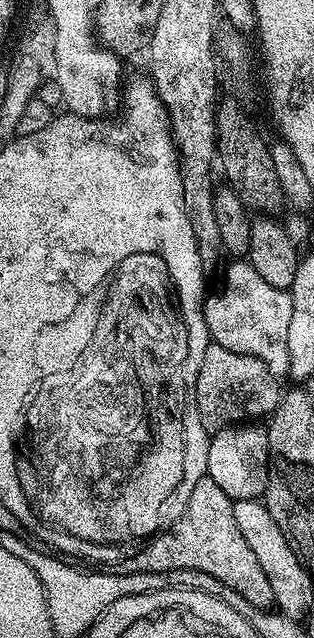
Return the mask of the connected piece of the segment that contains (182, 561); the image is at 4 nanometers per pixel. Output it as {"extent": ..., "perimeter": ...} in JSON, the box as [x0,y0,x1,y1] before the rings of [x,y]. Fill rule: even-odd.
{"extent":[122,478,274,608],"perimeter":[[[208,478],[197,481],[189,497],[189,505],[185,505],[185,513],[181,513],[177,521],[166,524],[150,541],[144,542],[141,546],[144,547],[136,555],[124,561],[122,570],[140,571],[143,575],[171,571],[209,573],[209,577],[217,577],[217,581],[229,585],[229,589],[237,589],[249,605],[274,608],[273,585],[269,585],[269,577],[265,577],[265,569],[261,569],[257,553],[249,549],[249,541],[241,535],[234,509],[234,502],[225,489],[217,485],[217,481]]]}

